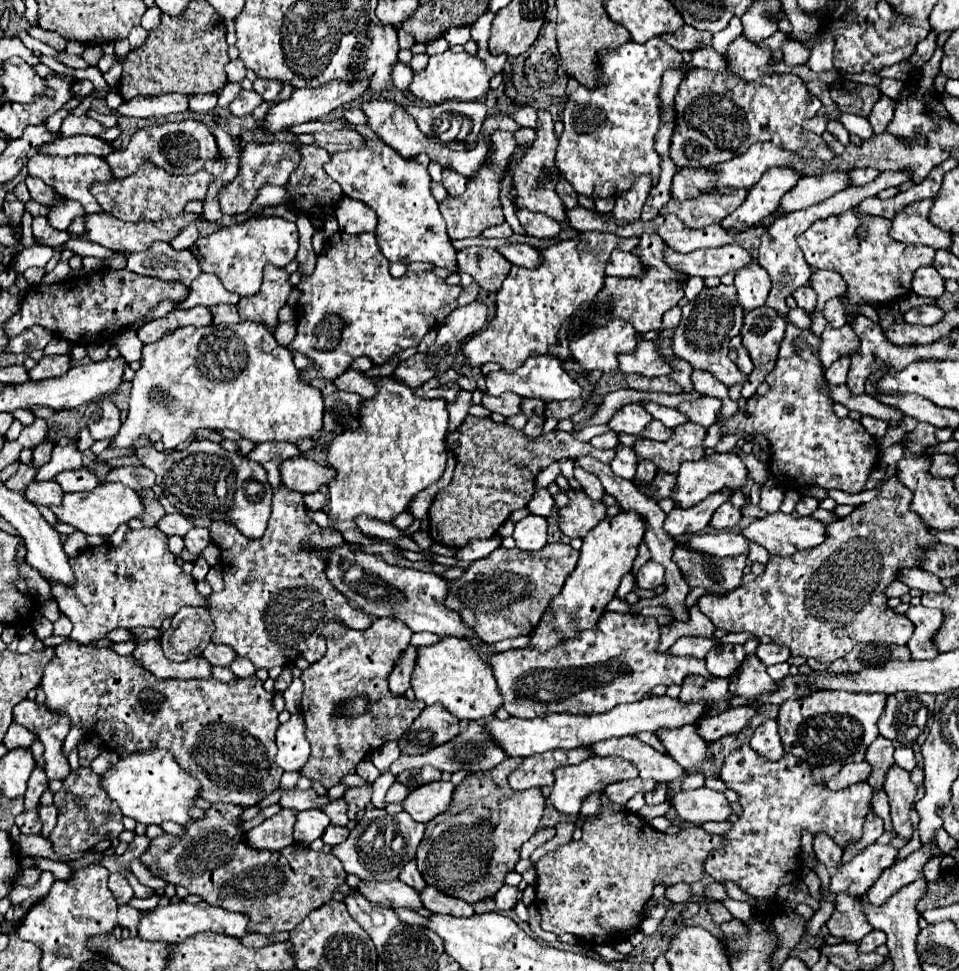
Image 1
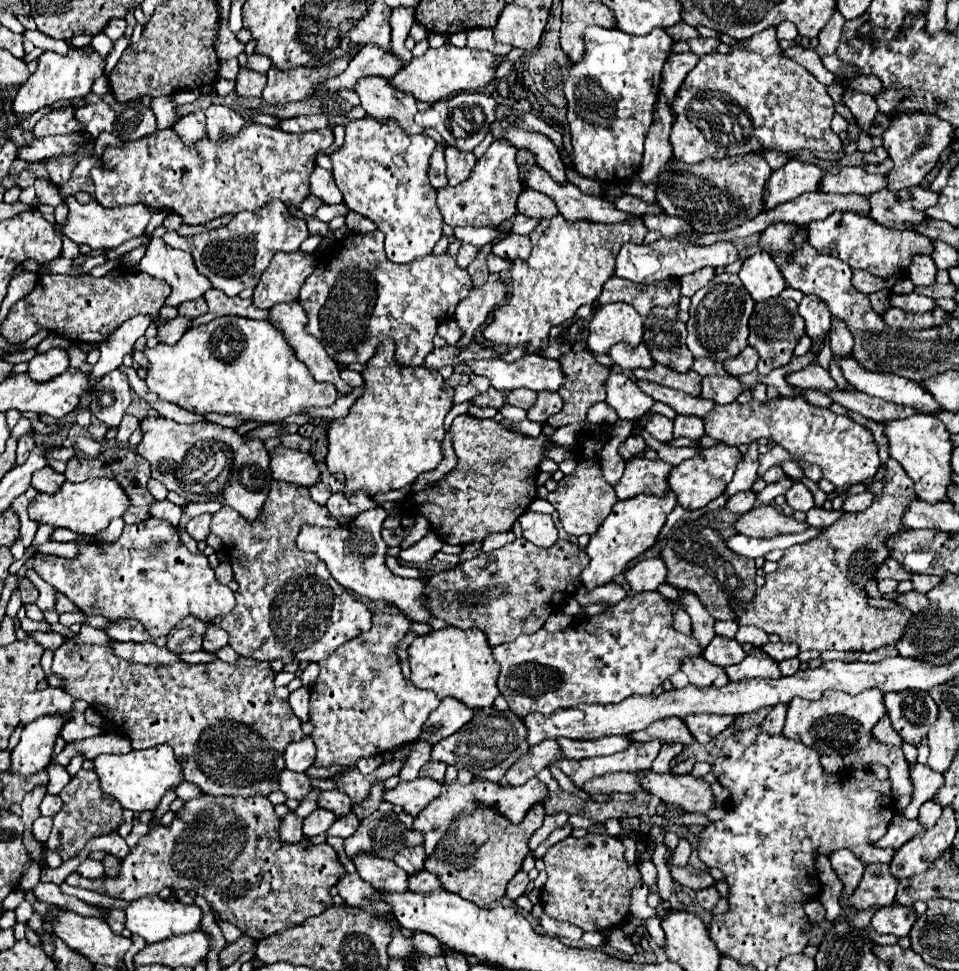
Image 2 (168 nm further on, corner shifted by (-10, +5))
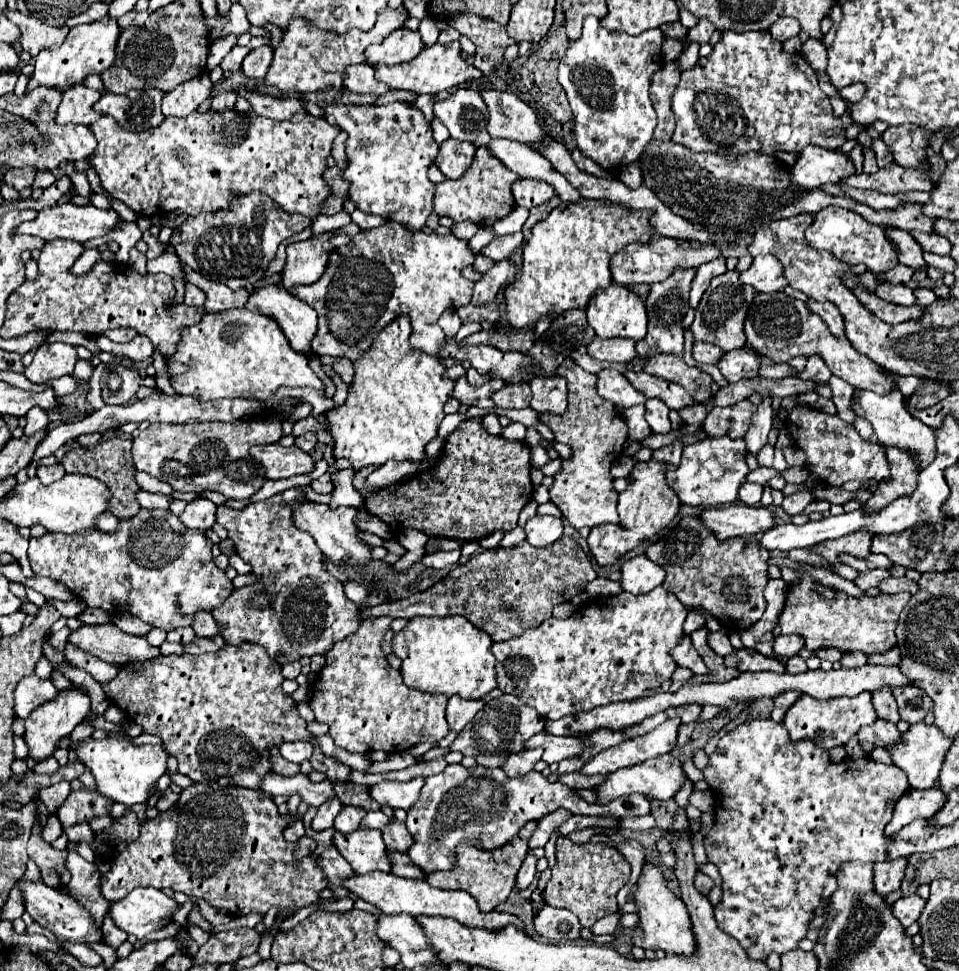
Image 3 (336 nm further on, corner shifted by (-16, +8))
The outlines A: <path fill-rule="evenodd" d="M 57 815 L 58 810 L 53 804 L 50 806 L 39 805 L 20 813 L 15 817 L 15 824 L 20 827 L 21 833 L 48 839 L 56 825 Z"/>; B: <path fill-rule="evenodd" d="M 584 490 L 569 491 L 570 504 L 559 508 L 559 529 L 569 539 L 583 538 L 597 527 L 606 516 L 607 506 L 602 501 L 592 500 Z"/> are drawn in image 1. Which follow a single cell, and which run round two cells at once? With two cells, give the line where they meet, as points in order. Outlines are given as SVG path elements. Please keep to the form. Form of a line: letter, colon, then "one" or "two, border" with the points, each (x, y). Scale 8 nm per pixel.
A: two, border (39, 806), (38, 813), (41, 821), (39, 835)
B: one

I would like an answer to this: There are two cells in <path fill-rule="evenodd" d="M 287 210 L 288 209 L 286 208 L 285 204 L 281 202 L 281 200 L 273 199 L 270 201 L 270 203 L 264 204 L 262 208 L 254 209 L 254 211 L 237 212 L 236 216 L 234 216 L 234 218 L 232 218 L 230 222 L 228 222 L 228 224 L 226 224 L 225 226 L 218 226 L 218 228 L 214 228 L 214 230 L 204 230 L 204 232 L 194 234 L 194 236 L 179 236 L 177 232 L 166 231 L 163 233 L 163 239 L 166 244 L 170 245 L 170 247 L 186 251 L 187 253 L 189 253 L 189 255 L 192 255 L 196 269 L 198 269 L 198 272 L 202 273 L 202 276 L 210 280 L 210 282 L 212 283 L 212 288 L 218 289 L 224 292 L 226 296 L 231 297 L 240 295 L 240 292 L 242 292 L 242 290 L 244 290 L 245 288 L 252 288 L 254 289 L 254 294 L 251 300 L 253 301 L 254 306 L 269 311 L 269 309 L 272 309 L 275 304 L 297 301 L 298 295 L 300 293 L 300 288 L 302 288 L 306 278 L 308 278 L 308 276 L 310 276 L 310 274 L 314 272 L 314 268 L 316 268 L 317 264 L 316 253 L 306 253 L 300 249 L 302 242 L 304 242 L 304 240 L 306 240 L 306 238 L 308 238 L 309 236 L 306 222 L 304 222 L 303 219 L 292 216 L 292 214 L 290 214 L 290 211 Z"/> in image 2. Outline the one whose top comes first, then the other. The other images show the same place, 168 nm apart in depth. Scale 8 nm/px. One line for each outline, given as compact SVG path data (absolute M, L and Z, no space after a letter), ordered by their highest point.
M273 199L254 211L237 212L225 226L204 230L194 236L179 236L177 232L166 231L163 239L170 247L192 255L196 269L210 280L212 288L233 297L240 295L245 288L256 288L274 254L297 252L302 242L308 238L306 222L292 216L287 210L281 200Z
M301 249L297 252L280 252L274 254L270 265L262 273L261 280L258 281L251 300L254 306L269 311L275 304L295 302L298 299L300 288L302 288L306 278L314 272L317 264L316 253L306 253Z

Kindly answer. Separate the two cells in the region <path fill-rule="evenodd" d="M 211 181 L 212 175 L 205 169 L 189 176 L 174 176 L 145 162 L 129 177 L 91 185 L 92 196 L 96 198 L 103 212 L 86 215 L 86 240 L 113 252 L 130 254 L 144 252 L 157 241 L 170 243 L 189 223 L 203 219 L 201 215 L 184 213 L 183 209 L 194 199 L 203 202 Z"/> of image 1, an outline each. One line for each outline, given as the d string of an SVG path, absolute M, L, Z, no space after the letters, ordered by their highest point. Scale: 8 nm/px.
M145 162L129 177L91 185L90 191L103 212L122 221L159 221L181 215L185 205L194 199L203 202L211 181L213 181L212 175L205 169L189 176L174 176L158 166Z
M96 212L95 214L87 214L85 218L86 240L93 241L93 244L100 244L105 248L113 250L113 252L129 252L132 254L144 252L145 249L152 247L157 241L170 243L181 233L182 229L187 228L189 223L201 221L203 216L183 212L176 217L168 217L159 221L130 222L122 221L106 212Z

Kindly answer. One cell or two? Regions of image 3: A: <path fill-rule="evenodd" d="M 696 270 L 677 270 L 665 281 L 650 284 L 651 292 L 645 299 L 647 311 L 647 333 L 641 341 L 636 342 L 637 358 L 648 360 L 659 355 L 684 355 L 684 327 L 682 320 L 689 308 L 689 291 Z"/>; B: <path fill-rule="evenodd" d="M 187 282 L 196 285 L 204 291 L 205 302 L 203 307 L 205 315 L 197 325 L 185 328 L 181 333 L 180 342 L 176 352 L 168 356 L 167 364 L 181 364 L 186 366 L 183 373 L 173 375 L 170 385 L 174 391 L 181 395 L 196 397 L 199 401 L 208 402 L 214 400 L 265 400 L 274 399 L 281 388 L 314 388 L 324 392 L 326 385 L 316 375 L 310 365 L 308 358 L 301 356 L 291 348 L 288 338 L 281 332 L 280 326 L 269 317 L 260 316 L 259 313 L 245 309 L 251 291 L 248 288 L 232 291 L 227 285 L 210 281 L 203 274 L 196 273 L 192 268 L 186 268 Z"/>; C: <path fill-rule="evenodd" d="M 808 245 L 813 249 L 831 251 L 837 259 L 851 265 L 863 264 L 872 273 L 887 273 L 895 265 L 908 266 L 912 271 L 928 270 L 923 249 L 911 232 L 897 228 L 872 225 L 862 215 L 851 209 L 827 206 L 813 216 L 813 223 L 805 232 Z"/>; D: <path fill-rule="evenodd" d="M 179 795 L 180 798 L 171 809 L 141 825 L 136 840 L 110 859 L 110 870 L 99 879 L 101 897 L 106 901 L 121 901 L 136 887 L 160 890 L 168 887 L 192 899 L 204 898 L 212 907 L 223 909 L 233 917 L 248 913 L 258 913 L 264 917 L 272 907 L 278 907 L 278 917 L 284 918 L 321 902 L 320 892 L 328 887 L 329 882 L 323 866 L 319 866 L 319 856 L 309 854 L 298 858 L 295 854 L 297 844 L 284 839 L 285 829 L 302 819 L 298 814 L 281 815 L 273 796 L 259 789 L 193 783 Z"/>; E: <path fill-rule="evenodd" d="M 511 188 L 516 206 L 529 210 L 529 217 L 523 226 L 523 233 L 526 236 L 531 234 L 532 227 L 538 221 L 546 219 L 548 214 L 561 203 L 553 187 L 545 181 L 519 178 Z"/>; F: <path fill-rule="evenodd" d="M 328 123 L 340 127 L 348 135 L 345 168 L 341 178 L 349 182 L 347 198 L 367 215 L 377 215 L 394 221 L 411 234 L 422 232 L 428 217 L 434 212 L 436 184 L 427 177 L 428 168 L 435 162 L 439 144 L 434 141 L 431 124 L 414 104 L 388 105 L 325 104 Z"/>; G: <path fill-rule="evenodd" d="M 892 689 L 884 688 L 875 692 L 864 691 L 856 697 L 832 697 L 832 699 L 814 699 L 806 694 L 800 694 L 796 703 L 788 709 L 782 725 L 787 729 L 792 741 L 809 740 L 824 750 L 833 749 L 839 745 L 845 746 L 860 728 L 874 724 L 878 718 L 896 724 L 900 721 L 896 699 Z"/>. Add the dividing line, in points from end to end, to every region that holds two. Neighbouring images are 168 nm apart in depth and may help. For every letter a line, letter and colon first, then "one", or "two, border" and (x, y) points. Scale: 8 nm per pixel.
A: one
B: two, border (244, 308), (235, 307), (219, 312), (205, 313)
C: two, border (885, 229), (885, 233), (895, 245), (899, 263)
D: one
E: two, border (555, 196), (547, 202), (528, 209)
F: one
G: two, border (872, 692), (871, 703), (879, 717)

